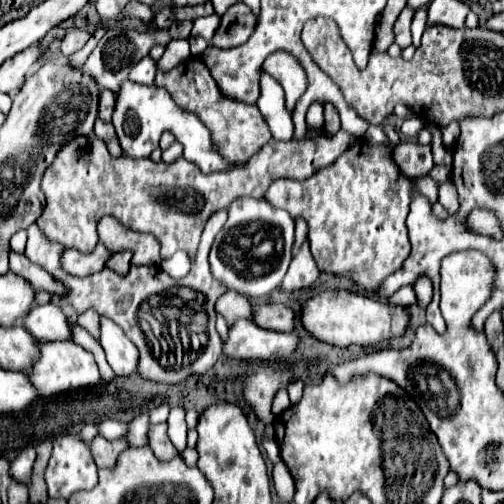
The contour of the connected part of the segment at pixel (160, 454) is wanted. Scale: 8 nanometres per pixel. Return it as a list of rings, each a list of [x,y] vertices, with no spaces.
[[[166,423],[162,425],[150,425],[150,449],[160,461],[174,459],[178,455],[178,449],[170,443],[166,435]]]

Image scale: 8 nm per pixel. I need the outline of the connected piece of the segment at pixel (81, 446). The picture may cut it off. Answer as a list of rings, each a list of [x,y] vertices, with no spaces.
[[[62,433],[54,439],[44,481],[50,499],[68,499],[74,491],[92,489],[96,485],[98,477],[92,453],[78,433]]]

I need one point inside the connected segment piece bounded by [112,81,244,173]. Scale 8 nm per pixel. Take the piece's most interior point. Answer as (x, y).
(142, 114)

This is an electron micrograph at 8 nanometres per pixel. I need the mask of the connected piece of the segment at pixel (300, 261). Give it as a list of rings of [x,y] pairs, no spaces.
[[[304,243],[302,249],[292,257],[290,269],[282,281],[282,291],[292,293],[296,289],[310,287],[318,279],[318,275],[320,275],[320,271],[318,271],[318,267],[310,255],[308,243]]]

